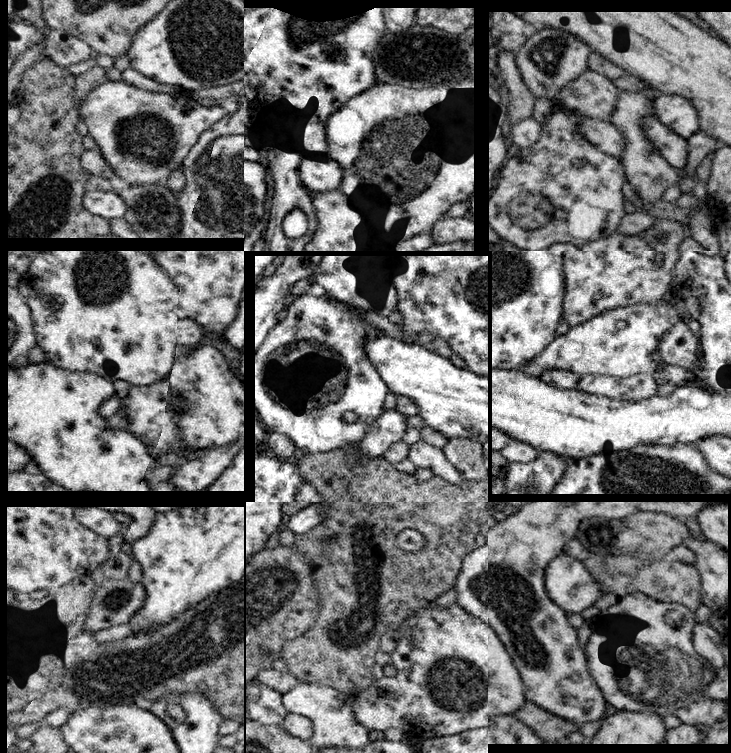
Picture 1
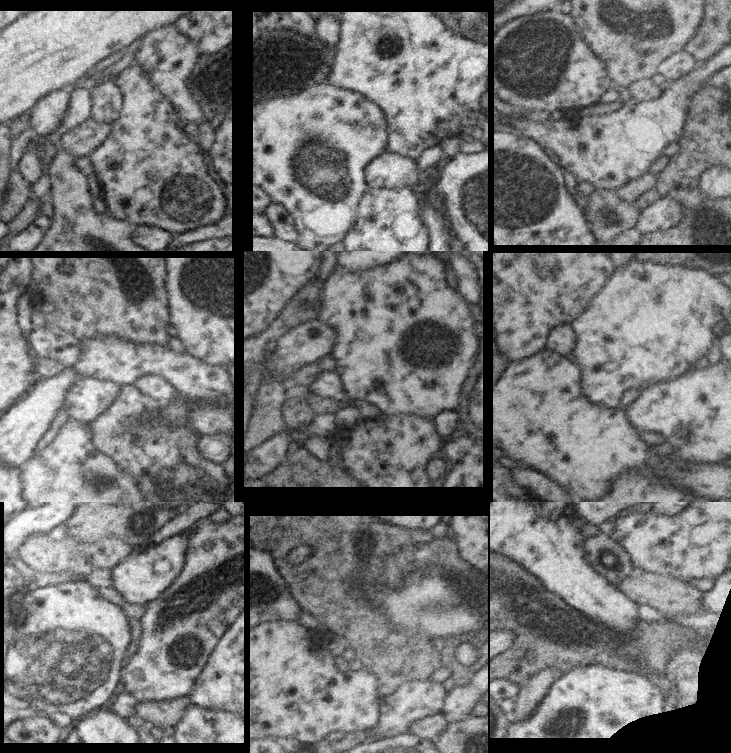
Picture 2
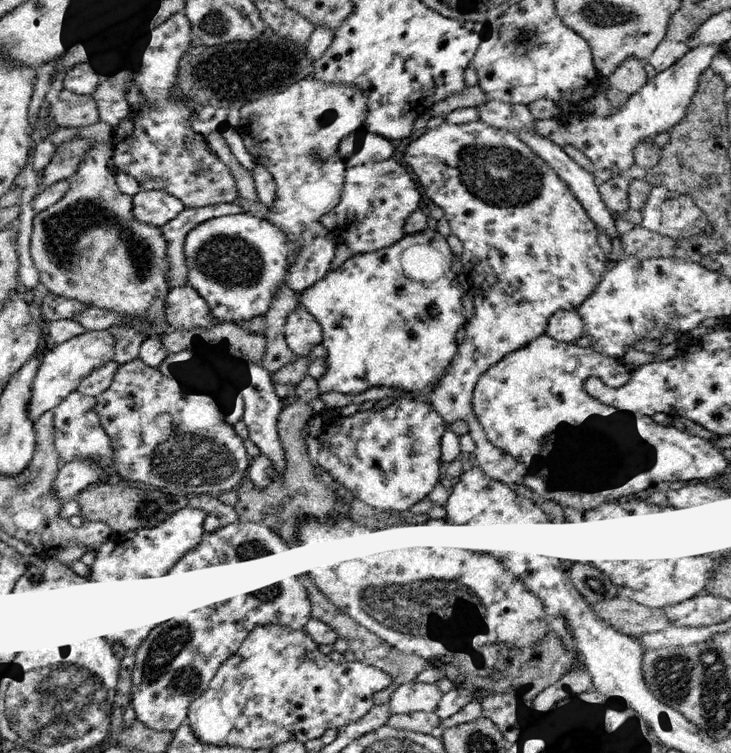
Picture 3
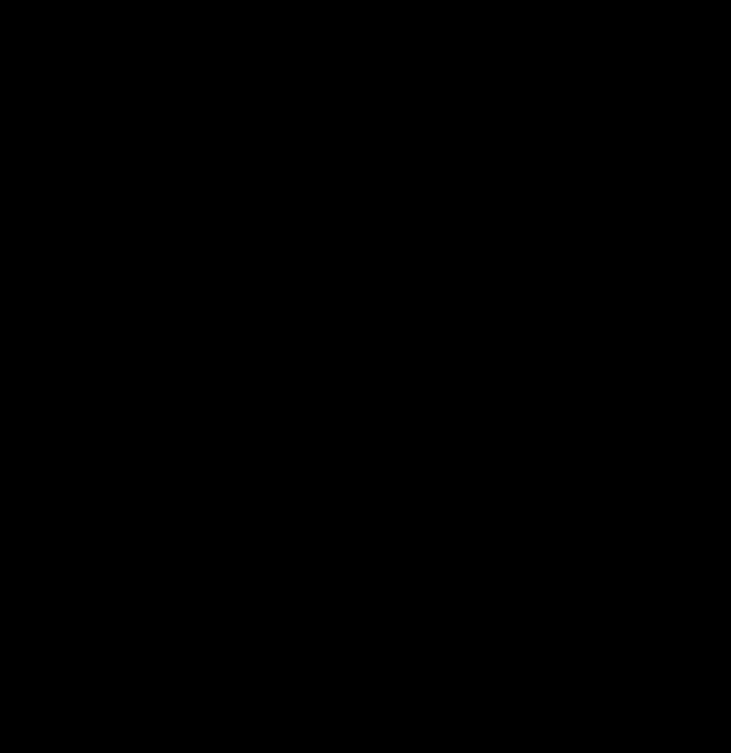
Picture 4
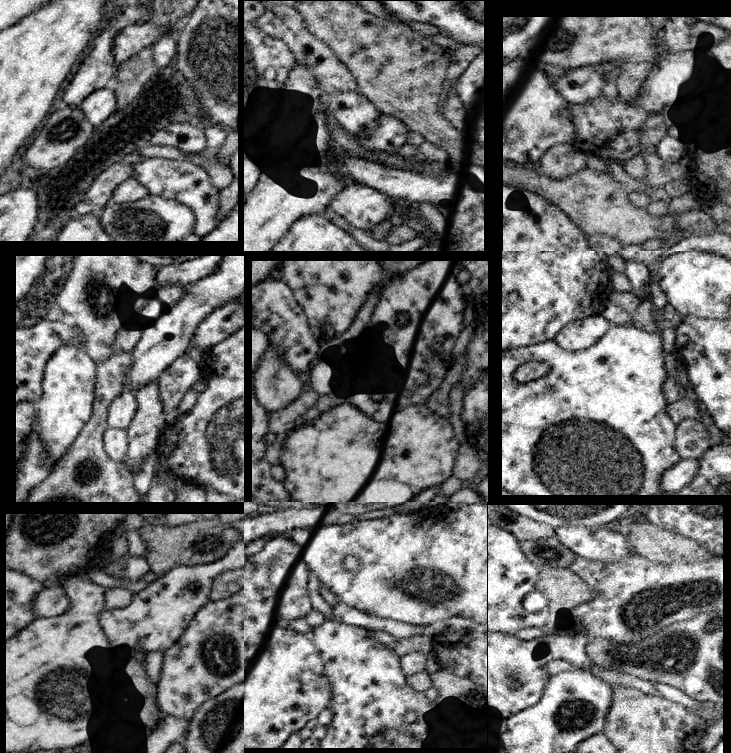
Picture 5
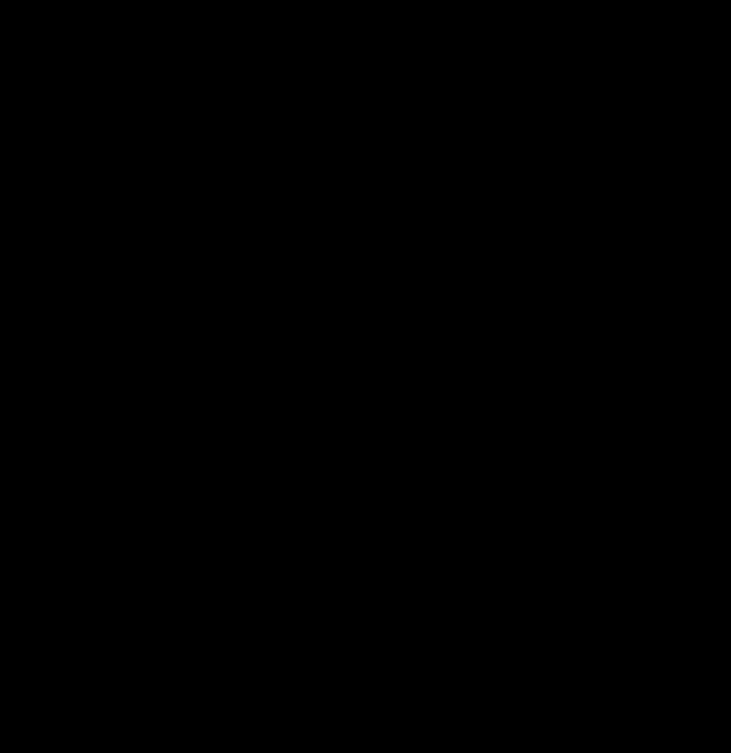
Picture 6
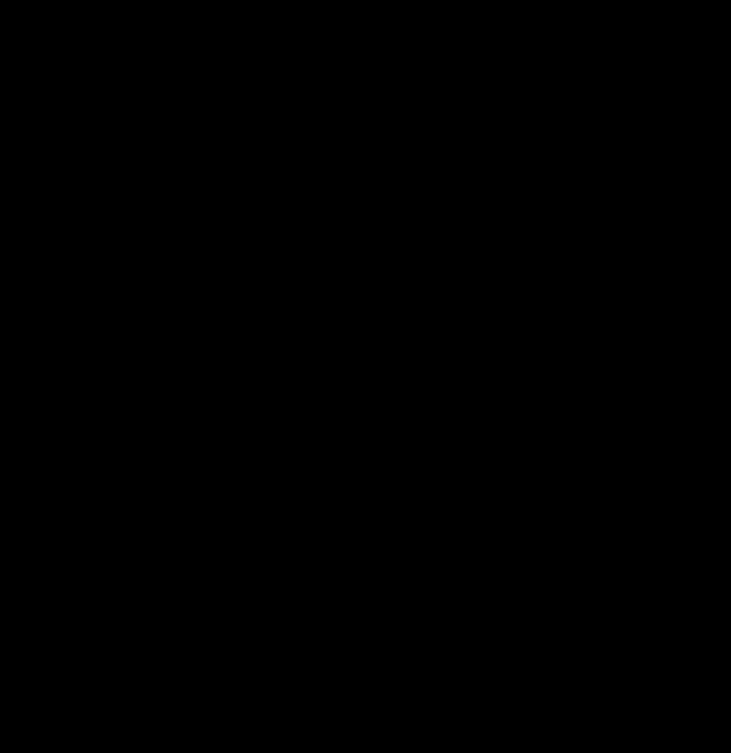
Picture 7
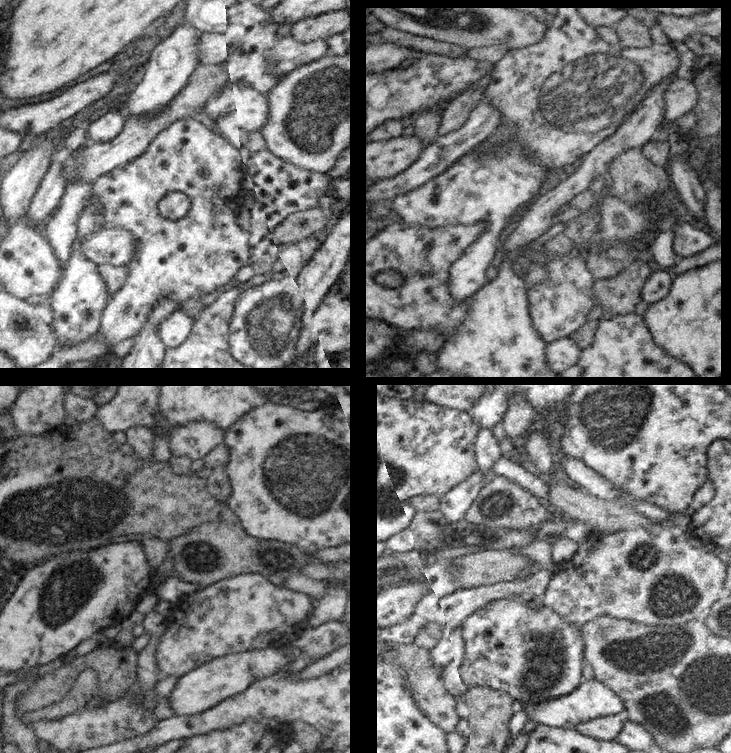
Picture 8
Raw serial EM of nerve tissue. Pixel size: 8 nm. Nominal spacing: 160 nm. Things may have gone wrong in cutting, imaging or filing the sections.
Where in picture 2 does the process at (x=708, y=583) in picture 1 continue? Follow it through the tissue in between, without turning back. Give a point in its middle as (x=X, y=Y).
(x=38, y=521)

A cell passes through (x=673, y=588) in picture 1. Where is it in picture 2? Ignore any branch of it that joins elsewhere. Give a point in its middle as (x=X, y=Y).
(x=38, y=553)

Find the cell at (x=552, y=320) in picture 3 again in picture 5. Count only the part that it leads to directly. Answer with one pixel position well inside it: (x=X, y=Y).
(x=574, y=336)

